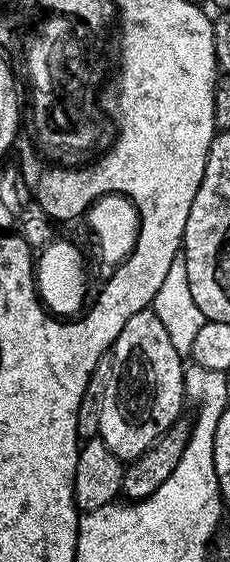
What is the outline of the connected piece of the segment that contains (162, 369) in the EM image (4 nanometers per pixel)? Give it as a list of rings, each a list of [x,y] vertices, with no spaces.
[[[138,309],[129,315],[122,333],[113,342],[110,352],[112,372],[102,397],[102,421],[100,422],[99,439],[108,446],[121,461],[135,461],[146,449],[153,447],[159,439],[181,418],[184,407],[184,372],[185,360],[180,356],[170,341],[165,325],[158,319],[152,309]]]

